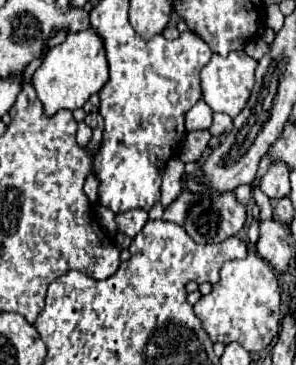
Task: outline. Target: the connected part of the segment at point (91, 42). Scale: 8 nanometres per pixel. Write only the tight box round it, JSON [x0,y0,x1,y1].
[32,28,108,116]

